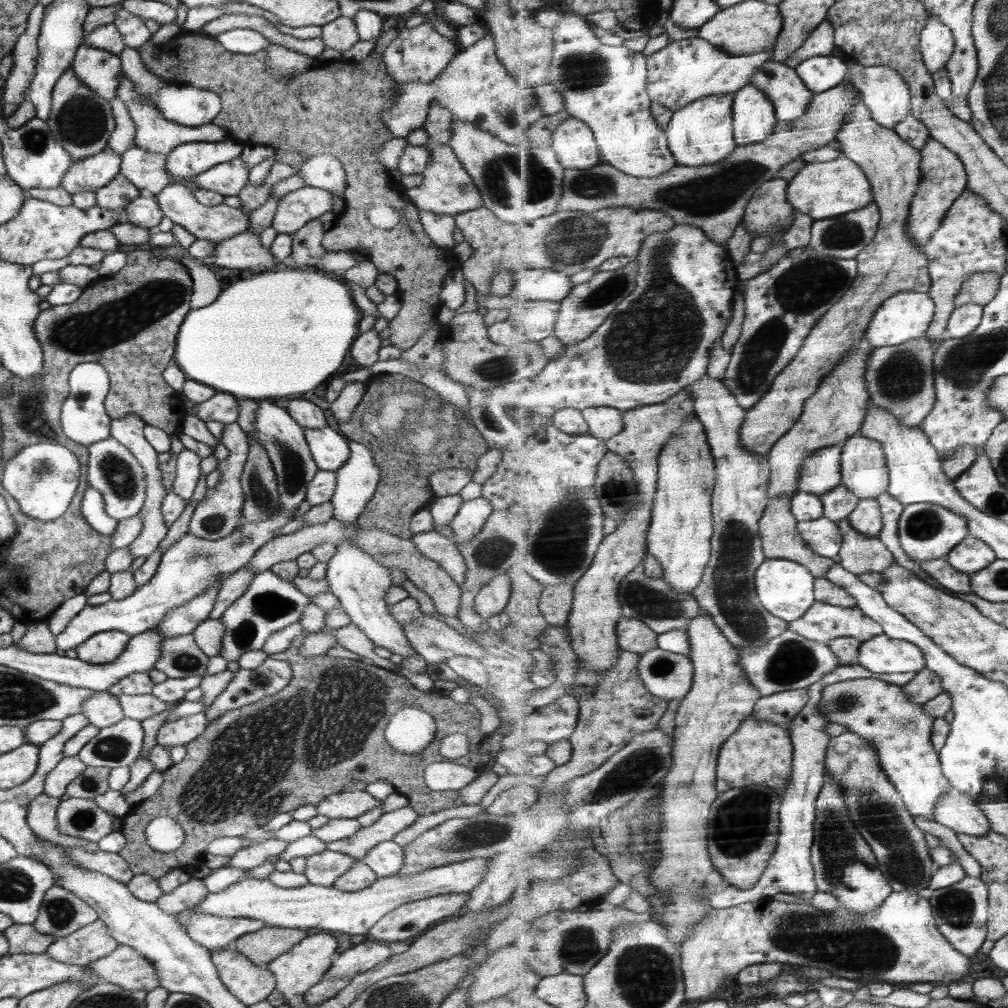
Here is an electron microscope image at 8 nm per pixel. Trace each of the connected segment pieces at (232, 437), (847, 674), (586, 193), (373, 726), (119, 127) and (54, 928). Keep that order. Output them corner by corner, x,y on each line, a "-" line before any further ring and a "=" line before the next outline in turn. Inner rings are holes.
237,423
226,424
223,428
222,436
218,442
222,442
228,449
228,457
218,463
216,471
220,471
220,482
214,488
208,488
204,498
198,501
194,508
193,515
189,522
188,533
205,538
206,540
218,540
228,536
237,528
241,519
241,512
245,501
245,494
241,488
241,475
244,464
249,453
249,437
=
860,664
842,665
840,668
830,672
824,679
811,687
807,705
802,712
788,725
795,744
795,761
793,768
793,782
784,792
783,805
781,806
781,839
779,848
770,866
764,871
762,880
752,889
742,889
729,886
719,894
708,895
704,900
715,909
732,908
746,902
754,902
766,897
776,897
783,893
790,894
806,901
814,900
818,895
817,873
813,862
813,848
816,844
816,824
818,819
817,802
827,781
827,752
829,744
834,738
826,732
829,718
821,711
821,702
824,698
825,688
833,684
856,679
880,679
886,682
904,686
910,684
919,672
900,673
878,673
=
850,74
845,82
836,88
816,94
805,116
794,123
778,120
770,139
759,144
739,146
728,159
721,160
714,166
692,168
679,164
674,170
654,177
632,176
607,163
592,167
592,170
566,169
565,193
559,202
559,212
566,210
594,212
606,207
658,209
670,213
677,224
688,223
702,228
708,236
727,248
728,240
743,224
747,206
761,185
776,179
781,168
800,159
806,152
830,146
837,141
855,104
857,104
857,90
=
305,632
292,641
290,648
276,656
278,660
288,661
291,666
293,675
288,686
274,696
228,710
209,722
197,739
185,744
187,753
184,760
163,771
163,781
157,791
132,807
130,813
122,818
118,828
125,837
126,846
119,856
126,860
133,875
148,874
157,880
172,869
186,870
191,874
202,864
200,859
208,852
212,840
225,837
243,838
250,830
268,824
271,818
286,812
292,813
299,806
317,806
329,794
346,791
347,786
355,780
365,782
366,785
376,781
394,785
395,792
406,796
409,800
408,806
420,816
463,805
458,791
432,790
425,783
424,773
425,768
434,760
446,760
445,756
440,756
439,751
442,739
456,733
470,738
471,749
459,761
449,761
482,770
479,748
488,731
480,728
480,713
476,707
470,703
456,702
448,694
439,691
420,691
391,666
385,669
364,660
330,658
325,654
304,658
299,653
304,637
-
403,706
420,708
432,714
437,723
434,740
418,754
402,754
385,739
385,728
390,717
-
156,817
173,818
185,831
184,845
174,852
174,856
156,854
146,841
146,826
=
116,96
109,104
113,110
115,127
109,137
107,146
121,155
125,150
136,145
136,127
121,98
=
55,885
46,892
38,916
31,925
42,934
60,939
96,919
97,912
91,906

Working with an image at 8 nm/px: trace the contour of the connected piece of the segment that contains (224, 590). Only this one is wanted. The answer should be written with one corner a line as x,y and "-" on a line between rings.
244,567
240,570
233,571
233,574
229,574
224,578
208,620
214,621
220,619
226,609
248,590
254,577
255,572
248,567

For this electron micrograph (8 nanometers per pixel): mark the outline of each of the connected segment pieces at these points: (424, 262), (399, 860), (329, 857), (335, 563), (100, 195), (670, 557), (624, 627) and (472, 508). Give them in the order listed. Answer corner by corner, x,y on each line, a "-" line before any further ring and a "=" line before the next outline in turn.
184,29
163,42
154,44
152,39
137,48
146,68
163,81
171,84
186,84
216,93
221,100
221,111
211,120
216,126
223,128
229,138
241,144
268,146
276,150
297,150
306,159
318,154
331,154
343,164
346,173
345,209
334,226
323,234
322,246
326,251
348,251
355,248
364,249
367,258
380,273
391,274
397,280
396,294
401,299
401,309
388,322
392,334
387,339
391,346
404,352
418,343
422,335
437,326
437,312
442,307
439,294
446,277
451,270
461,268
453,252
432,243
422,244
411,231
409,222
402,219
395,228
382,230
370,224
365,213
370,206
388,205
405,216
405,204
409,198
401,191
396,175
389,172
378,158
379,146
392,139
392,134
382,122
382,115
389,107
391,98
397,92
397,82
387,73
385,62
377,63
370,55
359,62
341,58
323,63
316,69
310,69
295,77
277,81
267,71
266,51
254,54
236,54
228,52
214,37
205,34
189,32
=
393,840
380,842
360,861
370,867
378,877
394,876
404,866
404,848
=
326,850
307,858
303,874
309,884
332,887
336,879
345,874
356,861
358,859
=
351,538
336,546
337,551
327,562
325,579
328,581
330,592
340,601
344,612
350,617
352,627
360,629
375,644
406,658
417,652
411,647
402,626
391,614
389,604
384,601
384,595
392,586
391,569
376,562
366,554
=
120,173
110,181
110,184
96,190
95,195
96,204
108,210
125,208
131,200
140,196
146,196
146,198
152,196
148,190
136,188
136,186
=
699,417
686,422
673,436
662,451
660,463
660,488
653,510
649,554
661,560
667,572
664,579
674,585
675,591
693,593
712,560
716,524
713,498
718,481
713,446
=
622,618
618,625
618,638
621,648
627,651
647,653
657,649
661,634
646,622
637,619
=
483,496
463,501
456,516
449,522
449,527
453,530
451,539
455,545
460,547
459,544
476,536
492,511
492,505

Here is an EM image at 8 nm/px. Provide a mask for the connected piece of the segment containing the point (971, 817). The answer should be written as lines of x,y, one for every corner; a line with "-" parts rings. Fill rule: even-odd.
956,787
945,792
936,809
936,821
956,830
959,834
986,836
994,832
994,824
976,797
963,793

